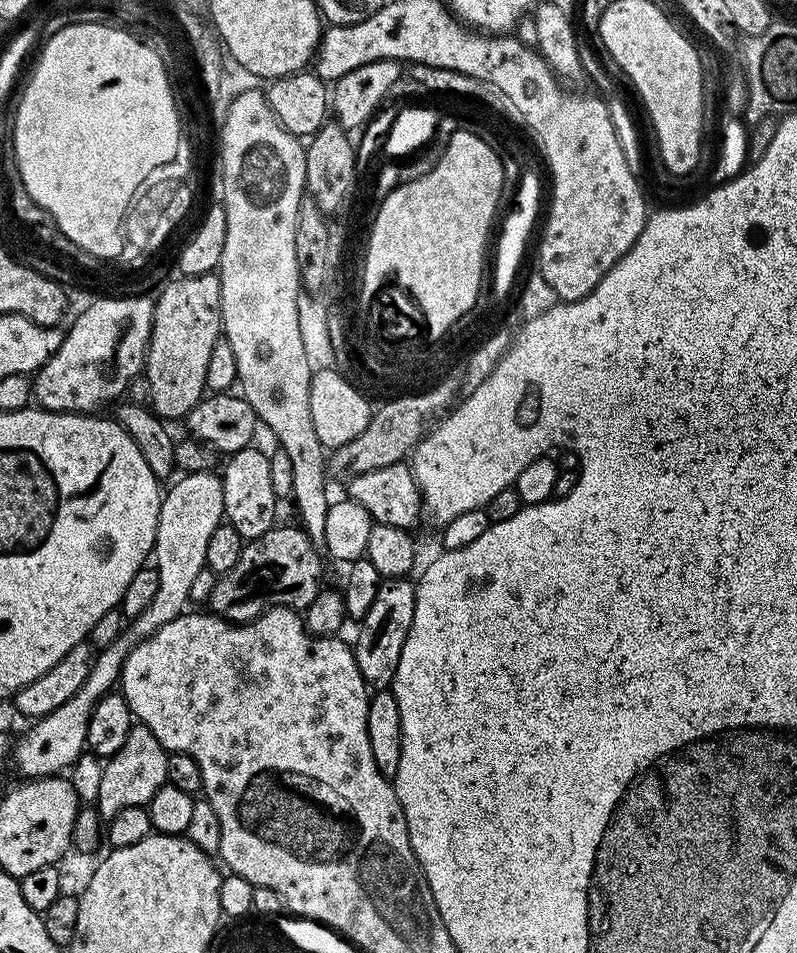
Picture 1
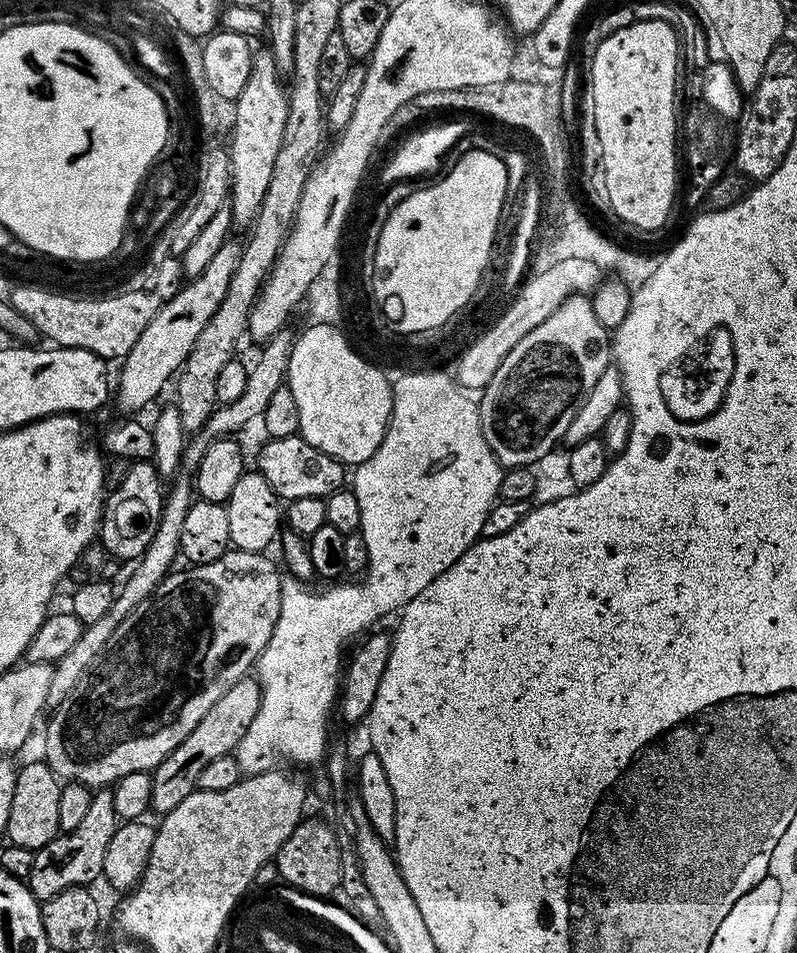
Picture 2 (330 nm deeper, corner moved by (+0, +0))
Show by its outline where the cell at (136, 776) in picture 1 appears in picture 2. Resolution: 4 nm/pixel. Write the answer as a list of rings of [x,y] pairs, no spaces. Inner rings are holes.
[[[105,786],[92,792],[90,808],[78,828],[56,836],[46,846],[35,849],[27,885],[37,900],[43,902],[62,894],[67,888],[82,888],[91,885],[91,880],[99,881],[104,874],[103,860],[106,858],[106,845],[114,838],[118,817],[114,810],[112,788]]]

